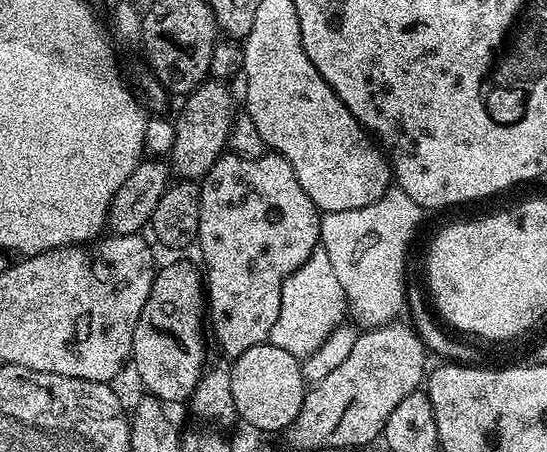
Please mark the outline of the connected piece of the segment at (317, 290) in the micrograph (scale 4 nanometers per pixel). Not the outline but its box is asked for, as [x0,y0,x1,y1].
[279,269,349,359]

